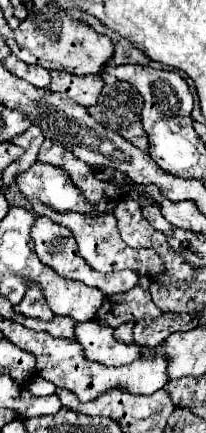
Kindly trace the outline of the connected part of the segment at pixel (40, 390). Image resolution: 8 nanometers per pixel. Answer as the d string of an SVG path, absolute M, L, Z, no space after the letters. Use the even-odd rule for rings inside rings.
M36 376L36 378L32 378L28 382L28 390L34 392L34 394L38 394L38 396L48 396L48 394L54 394L56 392L56 386L52 382L42 380L40 376Z

